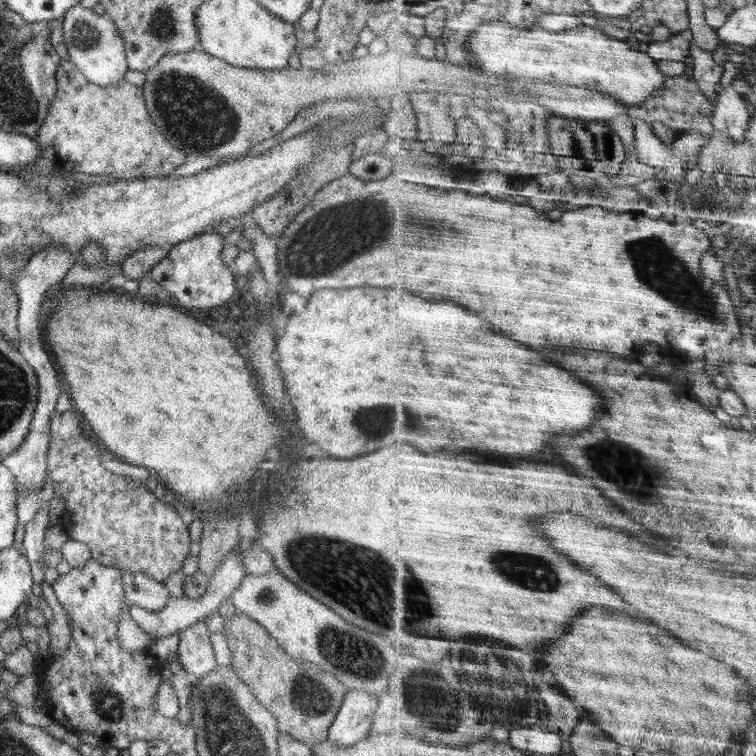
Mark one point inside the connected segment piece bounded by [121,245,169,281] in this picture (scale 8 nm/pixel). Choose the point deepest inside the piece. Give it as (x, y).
(136, 265)

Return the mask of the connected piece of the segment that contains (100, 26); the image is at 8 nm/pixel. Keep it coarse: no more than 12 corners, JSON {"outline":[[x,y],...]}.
{"outline":[[78,4],[62,19],[69,61],[90,82],[129,68],[111,18]]}

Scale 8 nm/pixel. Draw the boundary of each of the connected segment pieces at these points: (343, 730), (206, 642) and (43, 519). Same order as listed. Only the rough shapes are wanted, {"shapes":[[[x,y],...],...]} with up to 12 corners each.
{"shapes":[[[348,690],[327,732],[338,746],[364,740],[378,698]],[[204,621],[180,633],[176,658],[191,679],[216,662]],[[46,507],[24,525],[22,551],[42,564],[45,530],[51,524]]]}

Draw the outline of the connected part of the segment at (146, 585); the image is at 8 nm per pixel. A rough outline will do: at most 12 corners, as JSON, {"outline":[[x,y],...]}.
{"outline":[[120,571],[130,605],[156,612],[171,594],[144,573]]}

